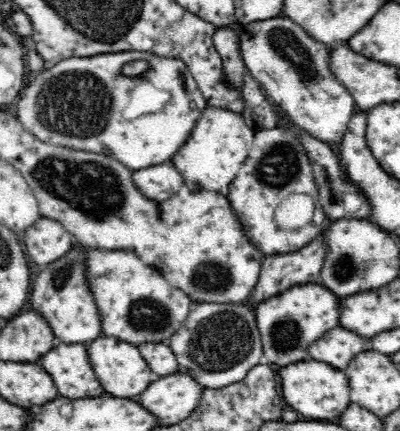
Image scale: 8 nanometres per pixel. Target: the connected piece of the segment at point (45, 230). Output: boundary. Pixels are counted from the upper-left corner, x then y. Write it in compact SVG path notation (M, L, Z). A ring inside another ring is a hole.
M43 216L21 235L24 238L27 256L39 267L54 263L76 244L73 236L61 223Z

